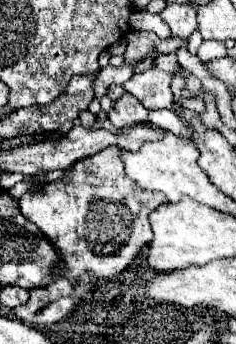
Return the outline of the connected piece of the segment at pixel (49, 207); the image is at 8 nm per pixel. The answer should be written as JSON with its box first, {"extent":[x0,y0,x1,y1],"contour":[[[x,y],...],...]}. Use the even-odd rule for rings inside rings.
{"extent":[20,148,168,286],"contour":[[[106,148],[90,158],[78,160],[70,170],[66,170],[66,176],[58,182],[48,182],[44,186],[44,194],[24,194],[20,200],[20,210],[30,222],[42,230],[42,236],[50,238],[54,242],[60,262],[54,268],[54,276],[66,278],[72,286],[80,284],[80,278],[84,274],[92,274],[92,282],[106,282],[116,278],[146,246],[152,238],[148,216],[154,212],[160,204],[166,204],[168,198],[160,192],[148,192],[142,190],[134,180],[130,180],[124,174],[124,162],[120,158],[120,148]]]}

